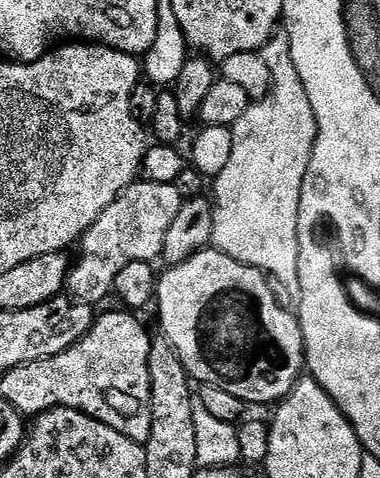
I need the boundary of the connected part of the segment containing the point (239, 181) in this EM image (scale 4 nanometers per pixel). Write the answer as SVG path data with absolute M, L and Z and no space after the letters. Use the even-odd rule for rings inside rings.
M285 30L275 31L270 41L260 49L260 54L270 71L270 90L261 97L260 102L250 103L248 110L244 110L241 118L234 123L232 156L228 166L213 181L212 244L217 251L236 258L236 262L244 262L265 272L267 277L276 281L283 293L286 291L291 296L291 301L297 302L302 299L298 261L298 207L304 174L308 170L308 162L312 158L312 150L318 137L318 123L312 110L312 102L308 102L308 90L304 90L304 82L296 70L296 62L292 62L290 35Z

